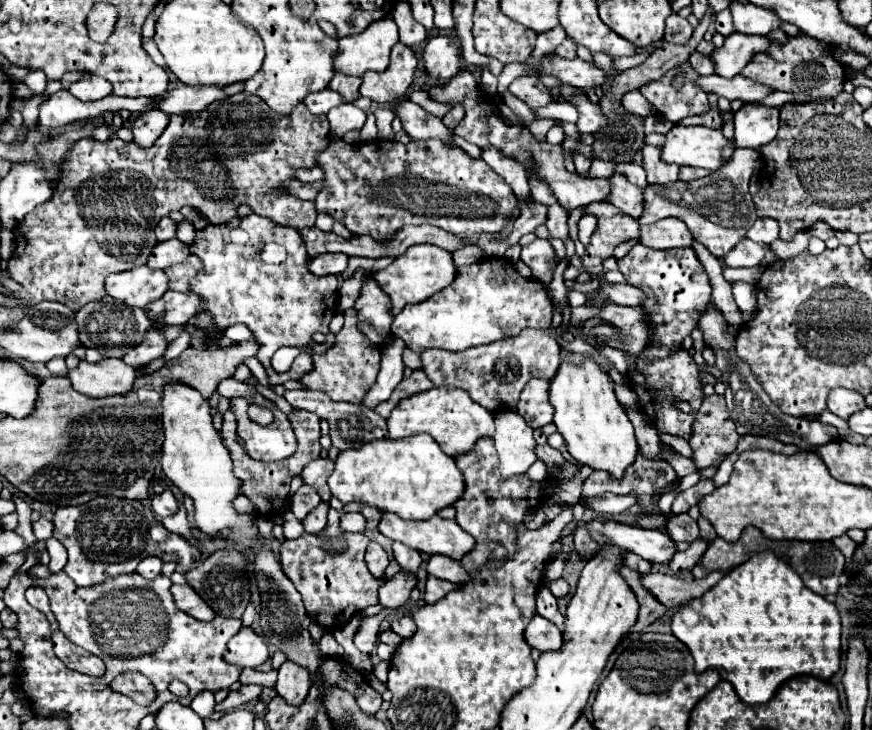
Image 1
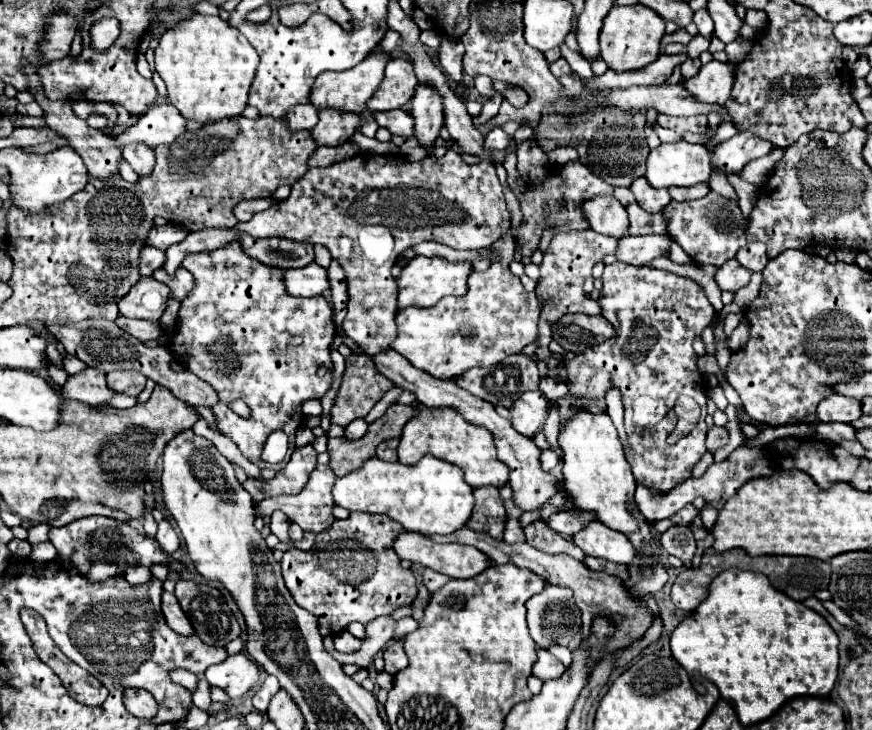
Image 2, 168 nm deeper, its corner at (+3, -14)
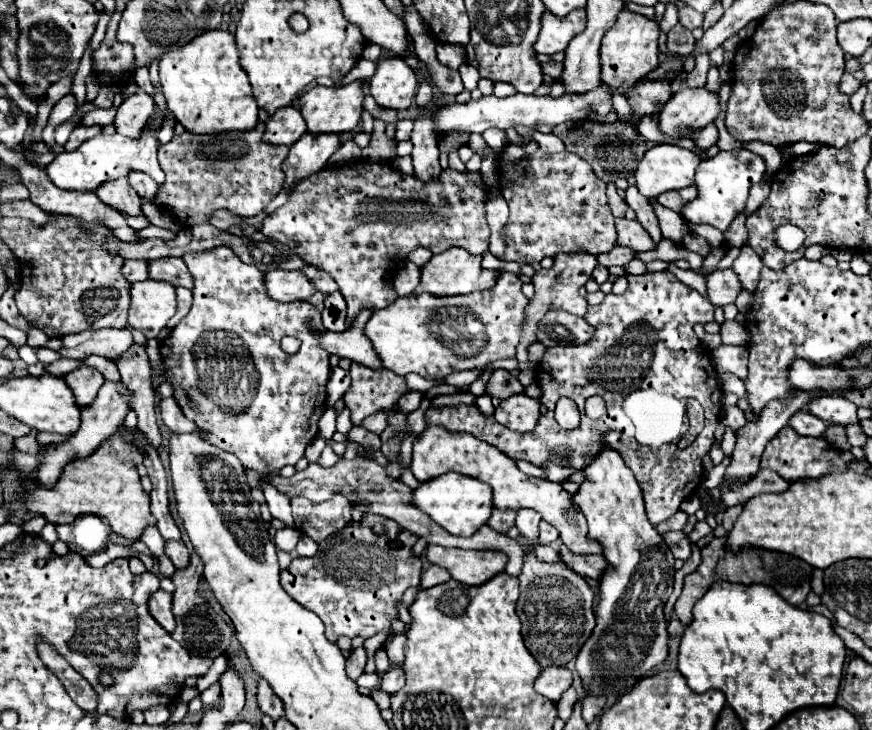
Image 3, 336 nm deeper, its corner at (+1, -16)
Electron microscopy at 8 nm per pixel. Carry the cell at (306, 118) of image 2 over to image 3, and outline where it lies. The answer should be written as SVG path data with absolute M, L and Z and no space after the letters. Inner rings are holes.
M293 106L279 108L275 114L271 114L265 122L265 134L263 142L273 146L291 146L305 134L305 120L301 120L301 112Z

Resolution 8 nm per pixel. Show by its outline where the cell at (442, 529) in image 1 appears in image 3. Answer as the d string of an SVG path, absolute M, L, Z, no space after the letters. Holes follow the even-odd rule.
M431 544L427 546L427 560L431 564L443 566L455 580L467 586L485 584L493 576L501 574L507 564L507 556L503 552L475 552Z

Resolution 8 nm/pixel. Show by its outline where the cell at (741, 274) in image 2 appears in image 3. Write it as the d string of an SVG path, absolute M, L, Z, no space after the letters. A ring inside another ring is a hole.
M731 268L727 270L715 270L707 276L707 296L713 306L725 306L735 302L735 298L741 292L741 284L737 276L733 276Z

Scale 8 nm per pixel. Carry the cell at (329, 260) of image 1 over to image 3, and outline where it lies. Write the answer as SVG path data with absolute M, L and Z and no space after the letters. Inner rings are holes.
M271 270L263 276L267 296L277 302L295 302L295 300L309 300L315 290L311 282L301 272L285 272L285 270Z

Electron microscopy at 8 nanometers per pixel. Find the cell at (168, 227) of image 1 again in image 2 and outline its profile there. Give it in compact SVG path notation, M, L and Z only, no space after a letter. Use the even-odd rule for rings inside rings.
M145 246L143 252L141 252L141 276L151 276L155 270L159 270L163 266L163 258L165 258L165 252L155 248L155 246Z

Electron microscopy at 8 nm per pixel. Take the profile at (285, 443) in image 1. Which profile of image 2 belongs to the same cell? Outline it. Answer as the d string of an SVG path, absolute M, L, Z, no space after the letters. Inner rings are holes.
M229 242L227 246L211 252L187 254L187 258L183 260L183 268L187 268L195 276L195 286L181 302L177 330L171 338L169 350L177 362L185 364L187 370L197 374L205 382L211 382L211 386L219 390L219 402L211 410L217 416L221 432L237 444L241 454L259 468L281 470L289 462L289 456L295 448L295 430L303 424L305 418L301 412L301 402L307 398L321 398L333 384L333 362L329 356L331 342L335 338L333 308L323 296L297 298L287 294L283 280L285 270L267 266L247 256L239 242ZM293 336L303 338L303 344L291 346L289 340ZM321 364L327 366L325 378L317 376L317 368ZM233 400L243 400L251 408L249 420L237 416L229 408L229 402ZM273 430L283 430L289 436L289 452L279 464L267 464L261 460L263 444Z

